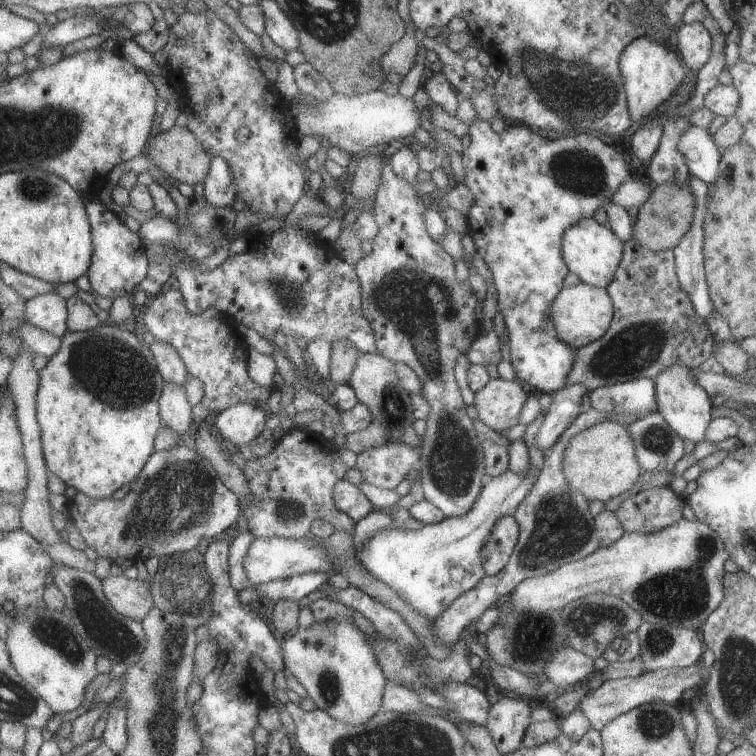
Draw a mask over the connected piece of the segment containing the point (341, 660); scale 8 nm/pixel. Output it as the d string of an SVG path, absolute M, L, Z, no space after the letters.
M314 622L309 628L298 628L282 641L284 661L306 689L317 708L350 725L365 725L384 712L384 695L388 678L368 643L366 634L354 623Z

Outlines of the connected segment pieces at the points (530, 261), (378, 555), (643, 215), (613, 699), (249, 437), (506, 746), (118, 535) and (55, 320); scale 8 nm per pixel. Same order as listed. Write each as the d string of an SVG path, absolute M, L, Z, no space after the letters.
M475 117L467 125L467 134L470 138L470 143L466 148L461 150L461 164L464 168L464 184L472 194L472 202L467 210L466 223L468 224L468 235L474 244L474 248L487 265L491 272L491 280L496 288L497 300L496 311L501 314L505 328L507 329L508 344L510 348L510 364L515 373L516 380L523 380L535 393L554 393L556 390L562 389L566 384L567 373L571 370L571 363L577 349L570 347L565 341L562 341L557 334L555 325L551 325L550 314L545 312L545 307L556 299L556 296L563 288L563 278L568 270L561 256L561 235L563 231L580 218L591 217L593 211L604 205L605 201L610 201L610 196L617 190L617 187L627 178L629 178L629 169L627 163L623 161L621 153L616 150L614 145L603 143L598 137L589 133L579 133L572 136L563 136L562 138L547 138L539 131L528 127L526 124L513 123L505 121L504 131L496 133L488 122L485 122L479 117Z
M529 467L524 473L507 469L499 476L485 479L478 500L462 517L447 517L422 529L387 526L379 529L356 550L356 560L373 576L392 586L420 615L435 620L447 606L474 588L484 573L479 549L499 517L513 515L527 496L539 470Z
M674 183L654 184L645 202L640 204L635 222L632 222L631 239L653 252L671 251L689 228L693 209L694 198L687 183L683 187Z
M700 663L678 669L655 669L645 671L634 677L620 678L613 680L603 680L601 685L595 690L587 691L577 705L574 707L581 711L584 718L591 724L590 728L599 731L616 716L626 713L628 710L653 701L663 701L666 703L675 702L680 698L681 692L687 688L701 688L706 678L706 671Z
M239 403L238 405L218 413L215 425L221 436L223 436L225 440L229 440L235 444L238 449L255 442L255 438L259 438L261 432L265 430L267 420L269 420L269 418L267 418L267 412L265 412L260 405L253 403Z
M505 695L490 705L485 728L501 755L521 746L525 729L531 722L530 710L521 698L512 695Z
M190 440L168 450L154 452L146 468L121 500L110 502L106 499L94 499L91 495L78 491L68 500L68 510L85 542L98 556L111 560L123 556L136 565L151 556L163 558L178 552L187 552L195 548L203 538L211 541L229 526L233 526L242 514L240 496L222 481L211 461L198 453L196 445L192 448Z
M55 292L39 294L26 301L26 318L35 326L62 338L70 330L68 299Z

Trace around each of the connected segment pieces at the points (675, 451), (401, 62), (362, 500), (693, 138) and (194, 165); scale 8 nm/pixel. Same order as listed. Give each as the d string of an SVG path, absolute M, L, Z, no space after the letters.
M658 410L627 426L634 442L636 461L643 473L669 473L685 454L683 439L671 430Z
M410 22L405 36L396 42L382 60L382 67L386 74L409 74L415 64L415 56L421 42L415 40L415 24Z
M346 479L339 481L334 490L336 503L355 522L367 518L375 508L371 499L359 488L359 486L348 482Z
M690 126L680 136L678 151L685 157L691 175L713 184L718 174L720 154L713 136L705 129Z
M173 125L169 130L152 138L147 153L161 171L181 182L181 186L203 184L210 174L213 161L213 156L202 145L195 133L187 127L178 125Z

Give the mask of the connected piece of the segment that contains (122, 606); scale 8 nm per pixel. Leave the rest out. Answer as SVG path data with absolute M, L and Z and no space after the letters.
M118 574L108 575L103 582L105 594L115 610L130 619L142 621L155 607L147 579L131 579Z

